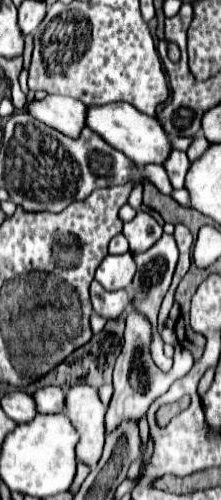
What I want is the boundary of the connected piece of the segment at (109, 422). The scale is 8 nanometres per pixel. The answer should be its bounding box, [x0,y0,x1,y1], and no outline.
[105,307,193,431]

